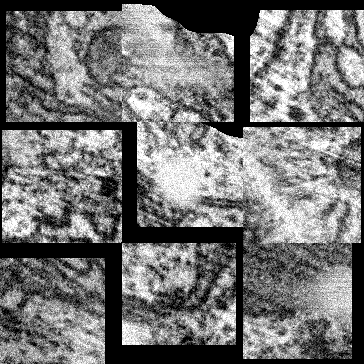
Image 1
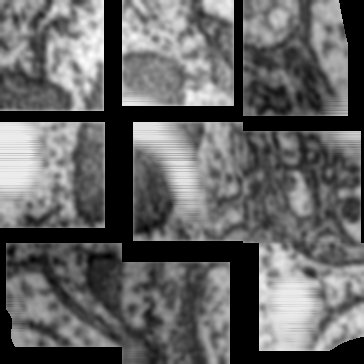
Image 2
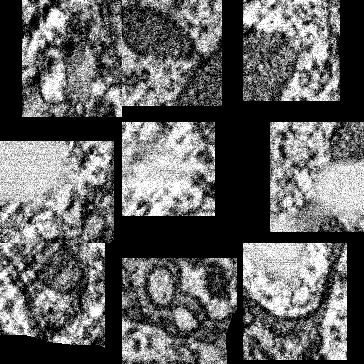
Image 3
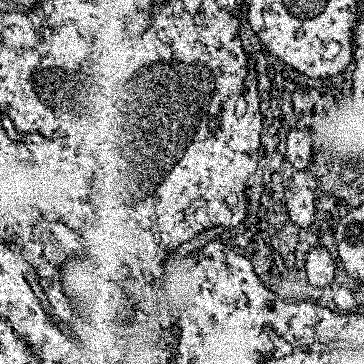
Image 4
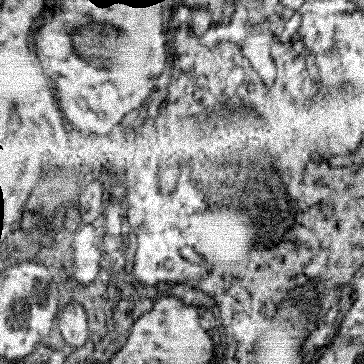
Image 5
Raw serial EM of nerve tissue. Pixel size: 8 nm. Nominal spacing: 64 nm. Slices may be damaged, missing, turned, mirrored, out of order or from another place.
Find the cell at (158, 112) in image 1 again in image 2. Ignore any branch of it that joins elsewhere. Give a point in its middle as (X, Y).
(300, 196)

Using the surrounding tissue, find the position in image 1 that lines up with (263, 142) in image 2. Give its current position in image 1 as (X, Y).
(65, 282)

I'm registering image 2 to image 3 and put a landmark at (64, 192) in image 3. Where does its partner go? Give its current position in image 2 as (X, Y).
(231, 175)

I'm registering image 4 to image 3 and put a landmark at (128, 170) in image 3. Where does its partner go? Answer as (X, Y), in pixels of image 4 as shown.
(195, 327)

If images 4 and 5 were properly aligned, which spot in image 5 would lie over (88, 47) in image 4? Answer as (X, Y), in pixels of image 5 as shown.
(317, 56)

